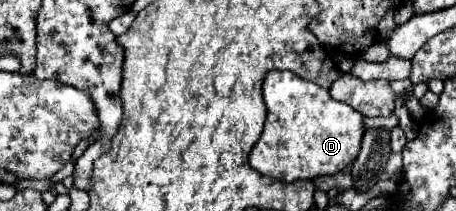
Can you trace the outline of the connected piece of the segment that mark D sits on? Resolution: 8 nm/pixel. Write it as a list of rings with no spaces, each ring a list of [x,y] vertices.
[[[270,71],[264,79],[268,109],[264,131],[250,151],[250,165],[274,179],[334,175],[348,167],[360,151],[364,117],[346,103],[334,101],[328,89],[304,81],[290,71]]]

